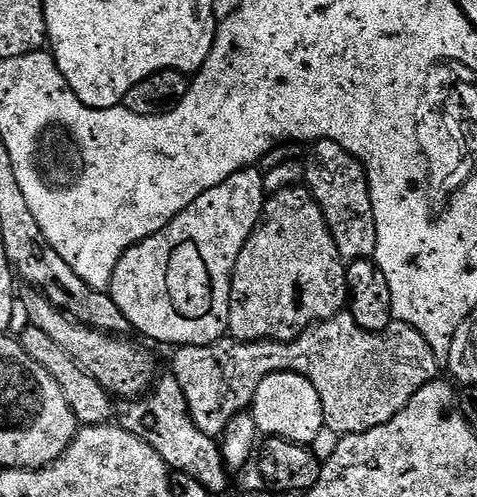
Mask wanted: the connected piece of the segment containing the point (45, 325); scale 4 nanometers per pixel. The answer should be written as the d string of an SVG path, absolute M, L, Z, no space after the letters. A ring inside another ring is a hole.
M25 286L23 290L24 292L19 292L18 303L22 311L28 314L27 326L42 329L42 333L53 338L62 349L66 349L66 353L70 353L72 360L83 371L90 373L90 377L94 377L98 385L107 389L109 395L131 401L143 396L153 386L158 370L156 371L156 359L150 352L143 351L136 343L131 343L131 338L96 331L85 323L80 323L73 315L59 311L34 287Z

